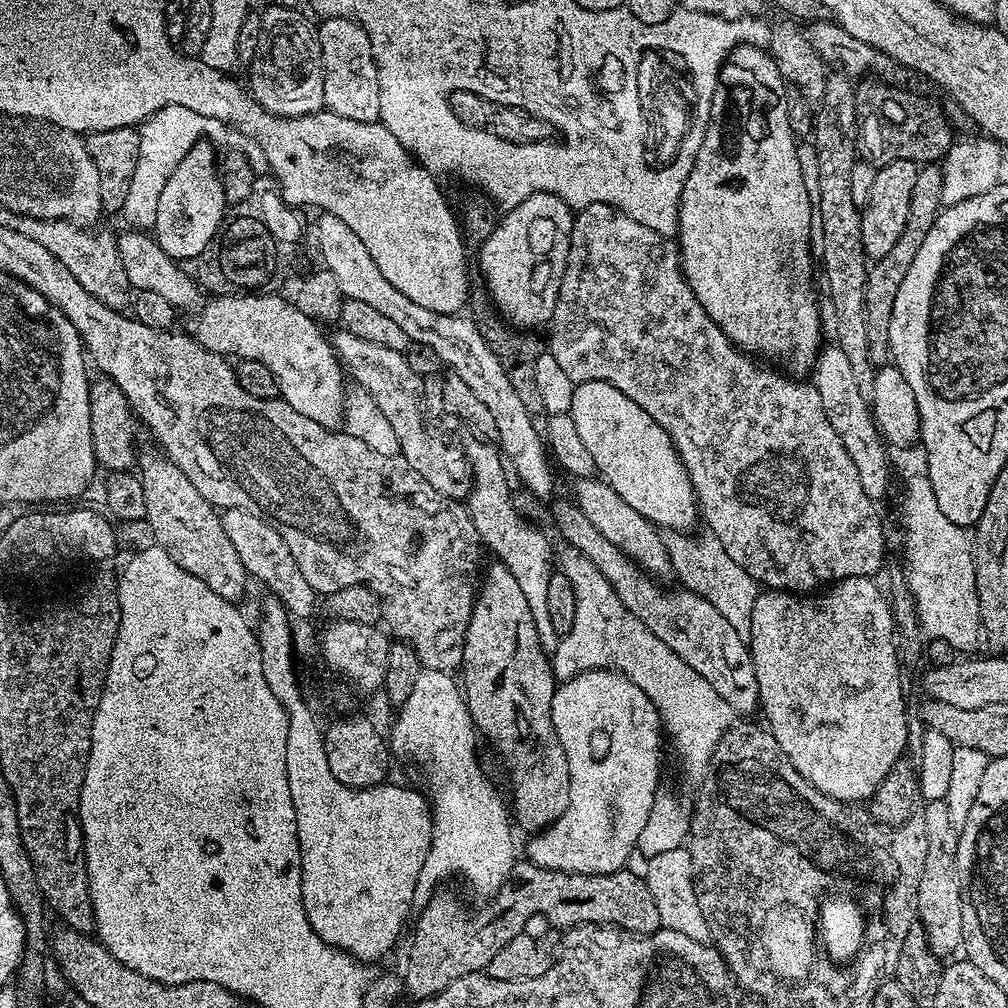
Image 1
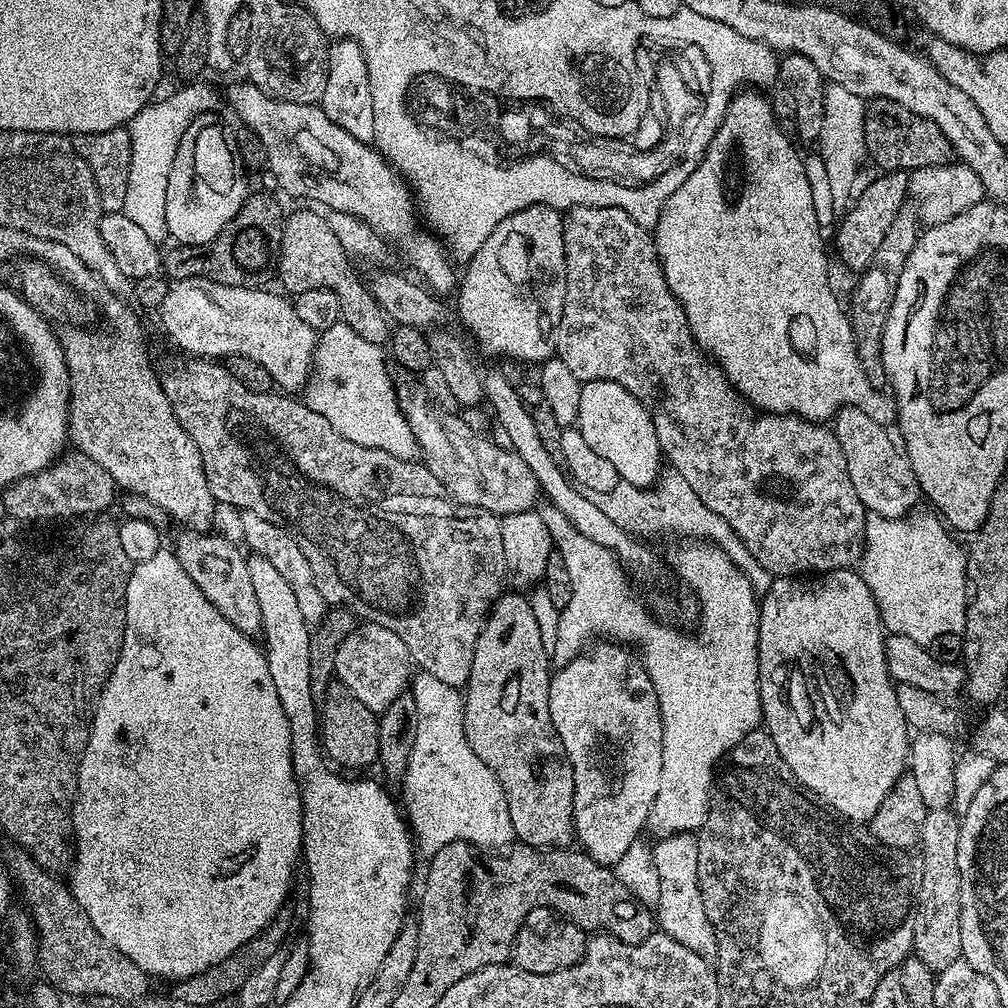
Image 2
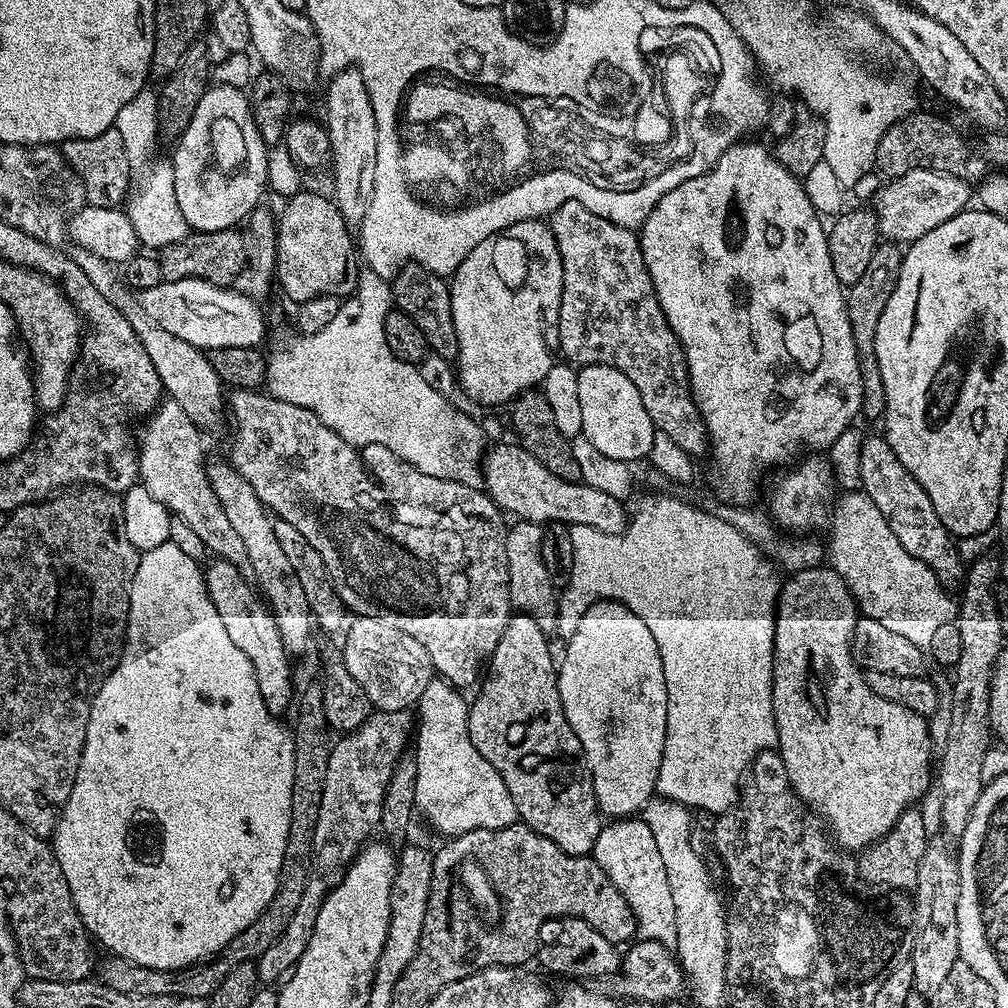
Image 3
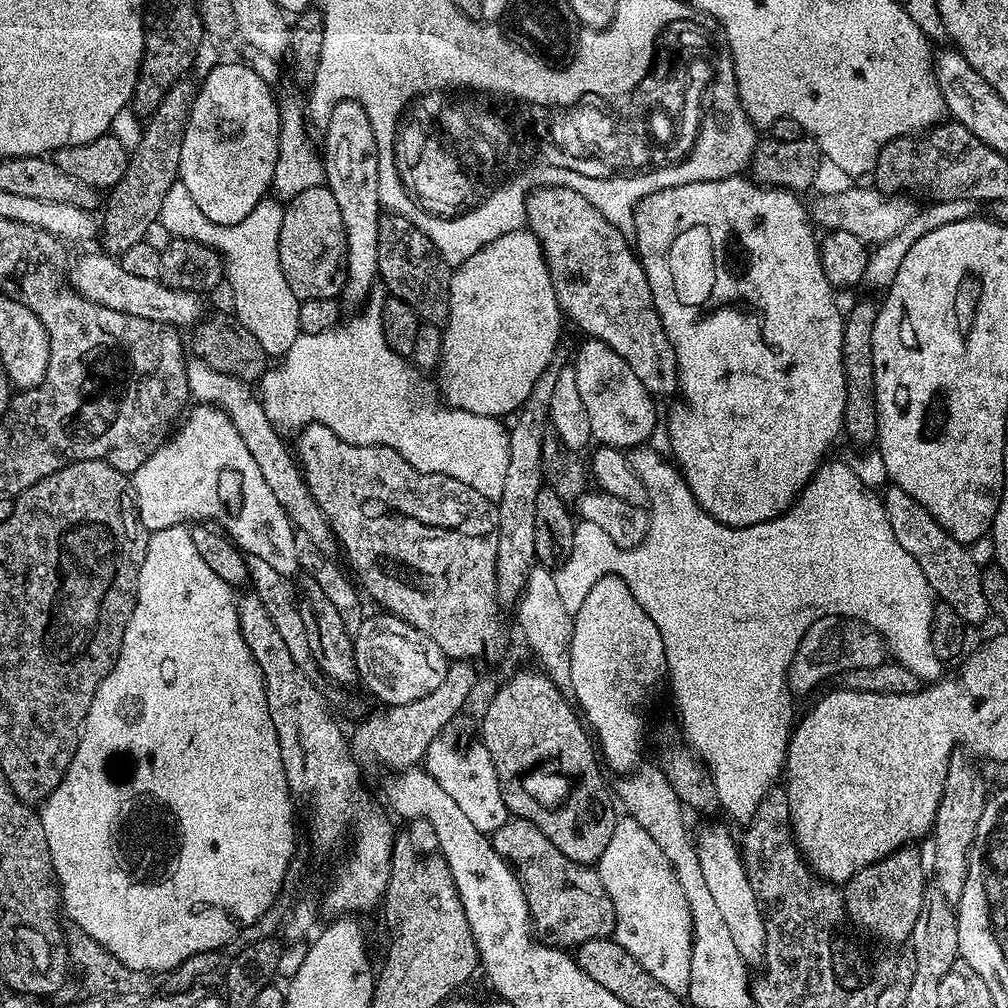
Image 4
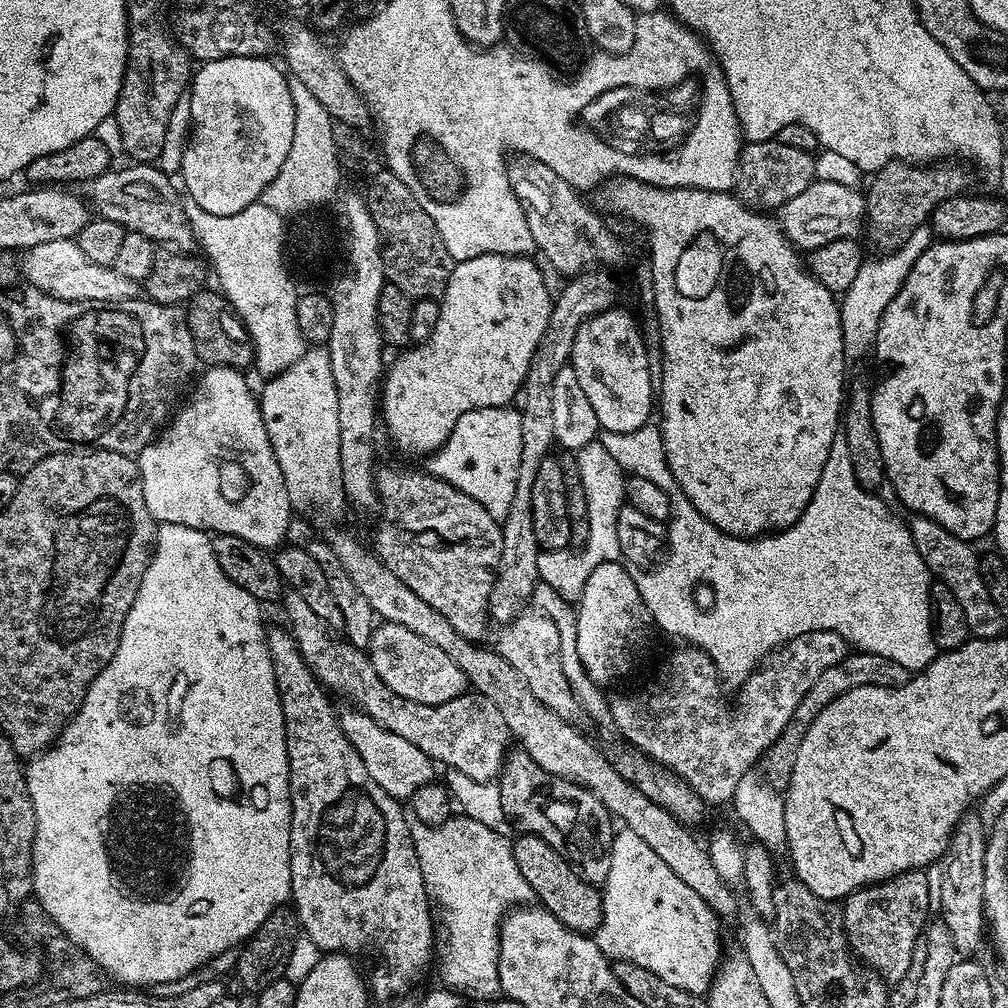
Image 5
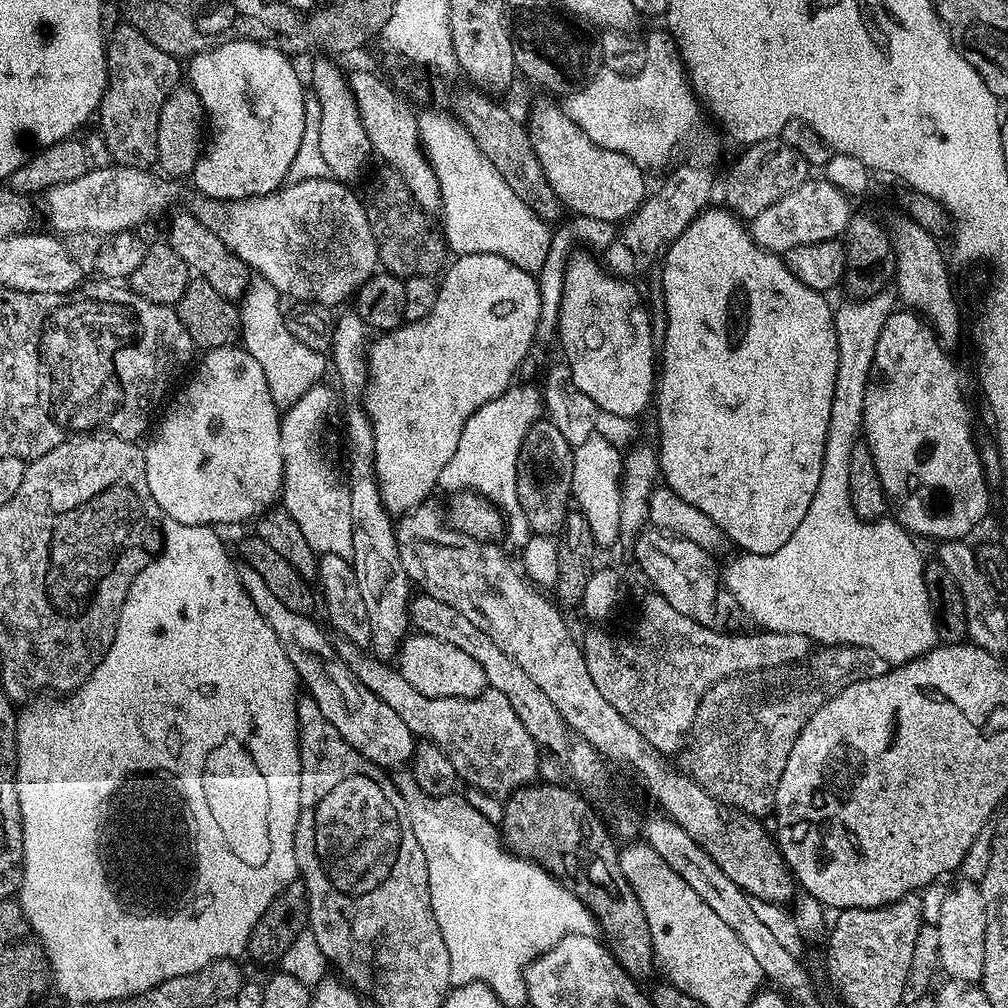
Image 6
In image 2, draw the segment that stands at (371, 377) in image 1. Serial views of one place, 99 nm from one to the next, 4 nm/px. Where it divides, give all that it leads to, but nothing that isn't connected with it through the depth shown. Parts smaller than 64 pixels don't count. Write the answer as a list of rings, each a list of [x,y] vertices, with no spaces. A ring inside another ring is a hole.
[[[401,371],[399,375],[395,377],[397,401],[401,406],[401,412],[409,420],[414,438],[417,439],[422,462],[431,470],[434,478],[438,478],[438,482],[442,482],[442,486],[453,500],[460,504],[478,506],[501,518],[517,516],[519,512],[527,512],[537,507],[536,496],[541,495],[540,483],[534,478],[534,470],[530,470],[530,466],[526,466],[526,462],[522,462],[522,458],[512,451],[511,447],[505,446],[503,443],[501,443],[502,445],[495,444],[494,441],[479,436],[468,424],[456,424],[456,420],[452,416],[439,416],[438,413],[432,412],[434,404],[428,391],[424,389],[423,383],[418,382],[413,373]]]

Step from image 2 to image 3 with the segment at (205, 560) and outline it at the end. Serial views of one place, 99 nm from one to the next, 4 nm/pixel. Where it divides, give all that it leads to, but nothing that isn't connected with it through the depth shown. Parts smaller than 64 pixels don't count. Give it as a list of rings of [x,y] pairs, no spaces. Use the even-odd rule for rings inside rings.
[[[216,558],[211,562],[213,564],[209,568],[203,569],[204,585],[210,602],[214,602],[214,610],[218,610],[218,618],[222,618],[222,626],[226,626],[226,634],[230,634],[234,646],[238,646],[238,650],[250,658],[250,666],[254,666],[254,678],[258,678],[258,690],[262,694],[264,708],[270,710],[273,717],[280,718],[288,707],[293,707],[294,696],[292,700],[292,670],[288,666],[290,656],[282,642],[275,615],[258,595],[249,577],[243,576],[225,560]]]

